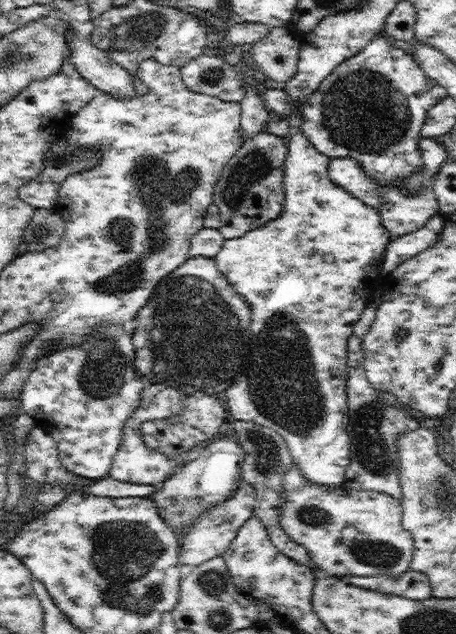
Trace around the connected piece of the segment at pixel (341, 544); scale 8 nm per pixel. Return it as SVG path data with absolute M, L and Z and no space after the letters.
M291 464L287 472L283 474L283 508L279 510L279 528L293 538L293 542L301 544L309 560L313 564L313 570L321 570L325 576L329 574L331 578L335 576L359 576L359 578L369 578L369 576L399 576L409 570L411 558L413 558L413 536L409 536L401 528L403 520L403 510L401 502L393 500L387 494L377 494L377 492L357 492L357 490L345 490L345 486L317 486L309 482L297 464Z

